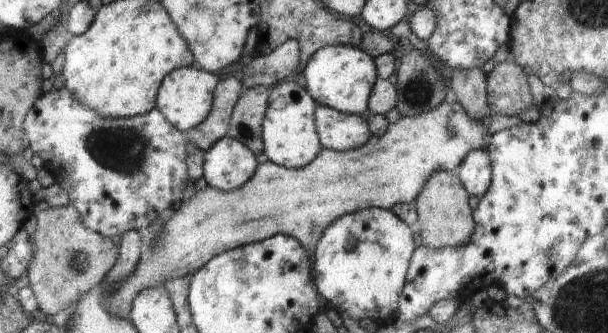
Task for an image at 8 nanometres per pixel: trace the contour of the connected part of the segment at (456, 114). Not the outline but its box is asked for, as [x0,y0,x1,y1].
[108,101,488,317]

